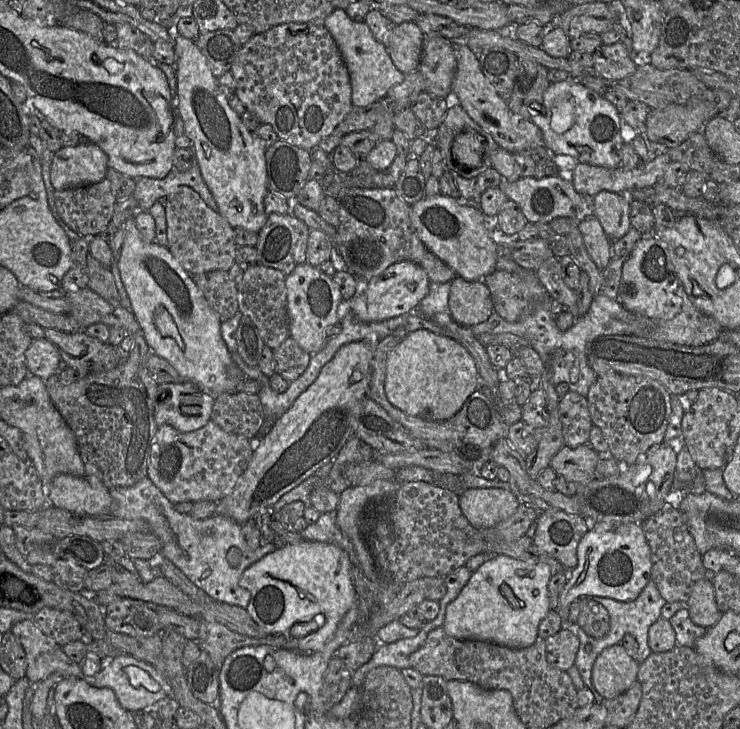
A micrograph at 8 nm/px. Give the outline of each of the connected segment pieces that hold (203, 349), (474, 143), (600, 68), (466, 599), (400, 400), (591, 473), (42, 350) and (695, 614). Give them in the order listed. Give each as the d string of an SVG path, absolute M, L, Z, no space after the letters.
M133 218L126 220L126 222L123 224L123 230L124 230L124 240L120 250L120 256L117 262L117 266L120 273L121 281L124 285L126 293L131 302L132 313L140 326L140 329L150 347L150 350L154 352L156 355L158 355L159 357L166 360L168 363L170 363L180 374L180 376L182 376L185 379L186 382L193 383L199 389L205 391L206 393L209 393L213 396L218 396L223 393L236 392L235 390L237 384L243 379L247 379L247 378L244 377L242 371L233 360L226 346L226 343L224 342L221 336L222 321L220 317L208 304L202 292L199 290L199 288L193 281L191 275L177 262L177 260L173 257L173 255L170 253L168 248L160 246L155 242L153 243L145 242L140 236L140 234L138 233Z
M471 129L459 131L453 138L451 144L451 156L453 160L453 170L462 167L477 167L480 165L479 157L481 145L480 134Z
M622 43L602 44L593 54L594 74L607 80L621 80L635 73L637 65Z
M493 554L477 570L446 608L443 627L458 639L492 642L510 648L527 648L538 637L541 620L550 609L548 583L552 568L538 560L522 561Z
M416 330L408 333L389 353L384 388L390 403L404 413L429 420L444 421L453 417L467 398L479 389L479 381L475 360L463 345L450 337L429 330Z
M588 445L564 446L551 460L550 468L567 480L584 485L596 478L600 455Z
M46 338L35 339L25 353L28 372L46 381L58 370L66 366L61 361L61 355L53 343Z
M704 578L695 583L686 608L691 620L698 626L711 628L719 621L722 612L716 604L711 580Z

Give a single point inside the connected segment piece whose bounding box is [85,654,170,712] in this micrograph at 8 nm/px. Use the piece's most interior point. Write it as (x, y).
(138, 685)

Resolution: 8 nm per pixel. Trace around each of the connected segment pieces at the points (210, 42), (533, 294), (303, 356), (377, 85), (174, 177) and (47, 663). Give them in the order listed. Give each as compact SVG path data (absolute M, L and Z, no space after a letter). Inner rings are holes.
M228 29L200 34L195 44L205 56L209 69L216 78L230 71L241 47L234 32Z
M496 269L483 279L490 291L494 312L508 322L519 320L538 300L548 295L537 273L528 275Z
M291 337L273 350L273 353L275 373L290 383L304 373L312 357L312 354L303 350Z
M335 8L325 19L324 27L330 32L335 40L348 69L352 89L351 101L353 106L367 106L374 103L384 98L393 86L403 82L405 75L393 64L385 45L374 38L371 30L364 22L352 20L345 10Z
M194 153L194 162L185 172L174 169L162 179L142 177L135 180L133 197L139 206L139 211L147 211L158 201L164 198L179 186L188 186L196 191L210 209L218 212L218 206L202 179L197 159Z
M32 620L17 622L8 632L11 632L24 648L28 663L25 677L31 685L50 675L83 678L81 664L72 661L63 651L63 647L44 634Z

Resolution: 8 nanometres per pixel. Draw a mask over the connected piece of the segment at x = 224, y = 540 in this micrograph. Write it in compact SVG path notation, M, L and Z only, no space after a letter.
M147 477L131 487L108 490L114 500L112 515L126 520L147 521L151 532L160 540L161 553L191 582L219 602L247 608L251 594L239 585L239 580L249 566L275 551L278 546L273 542L265 542L255 551L249 550L247 539L238 522L219 514L206 519L182 514Z

